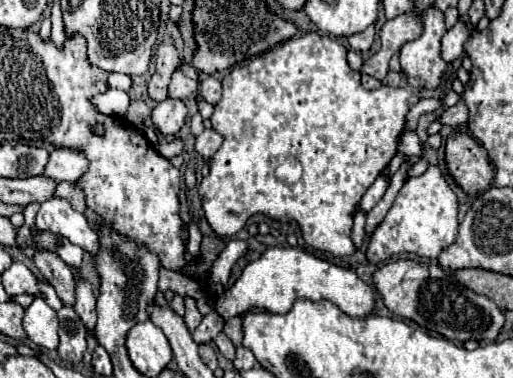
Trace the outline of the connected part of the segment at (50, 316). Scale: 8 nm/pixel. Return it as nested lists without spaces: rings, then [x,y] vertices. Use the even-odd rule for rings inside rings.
[[[35,299],[27,309],[25,309],[25,317],[23,317],[23,327],[27,337],[43,347],[43,349],[57,349],[59,345],[59,335],[57,335],[57,313],[43,301],[43,299]]]

